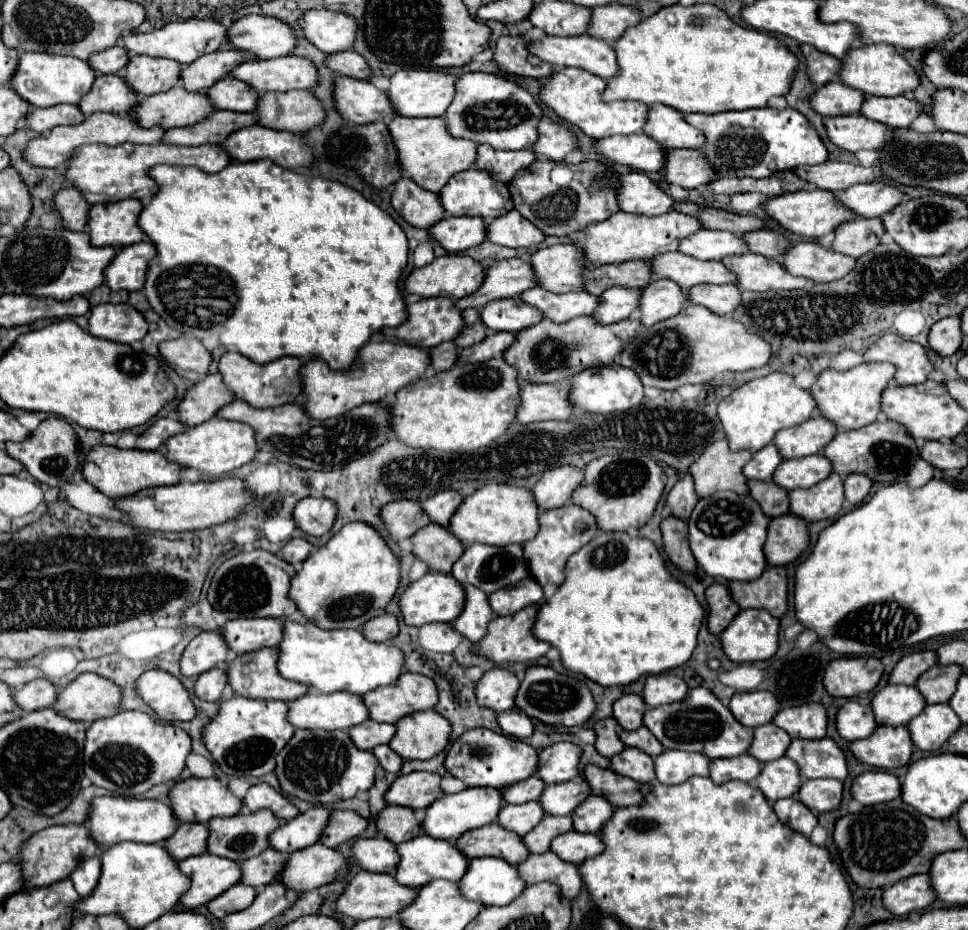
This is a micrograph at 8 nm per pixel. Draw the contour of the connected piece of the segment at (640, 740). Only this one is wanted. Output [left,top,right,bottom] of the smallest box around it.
[620,726,664,758]

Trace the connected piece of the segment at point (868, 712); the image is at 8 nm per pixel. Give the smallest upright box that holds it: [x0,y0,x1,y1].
[836,700,876,742]

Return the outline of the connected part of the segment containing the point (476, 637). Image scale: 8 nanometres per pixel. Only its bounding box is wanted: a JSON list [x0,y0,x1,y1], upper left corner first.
[452,586,494,642]

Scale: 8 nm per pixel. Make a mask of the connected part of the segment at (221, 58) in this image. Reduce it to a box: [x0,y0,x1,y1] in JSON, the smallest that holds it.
[180,48,254,92]

